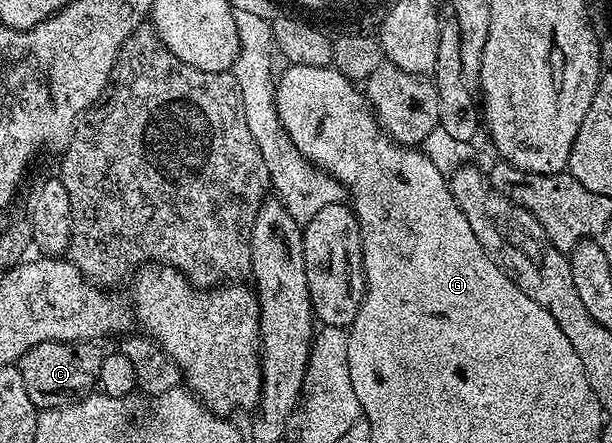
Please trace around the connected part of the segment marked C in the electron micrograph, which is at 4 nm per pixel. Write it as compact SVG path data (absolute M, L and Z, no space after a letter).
M77 340L43 342L27 350L18 365L32 403L37 408L64 406L93 393L94 387L100 381L100 369L105 356L105 351L96 346L99 345L92 340Z

